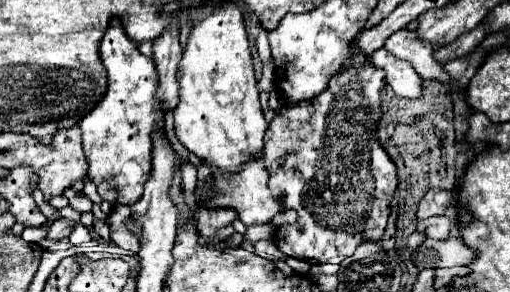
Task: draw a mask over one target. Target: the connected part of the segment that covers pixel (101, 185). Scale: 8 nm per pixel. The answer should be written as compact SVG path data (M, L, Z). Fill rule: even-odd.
M115 17L111 19L109 29L105 31L101 39L99 55L101 55L103 67L107 69L107 91L103 99L99 101L99 105L95 105L95 109L91 109L91 113L87 113L83 121L79 121L79 127L83 131L83 151L89 161L87 177L97 185L99 195L107 199L111 205L113 203L131 205L139 201L143 193L143 183L151 169L151 131L163 119L163 113L159 111L159 105L155 103L155 97L153 97L157 87L157 73L155 73L153 61L145 57L143 53L139 53L137 45L127 37L121 21Z

